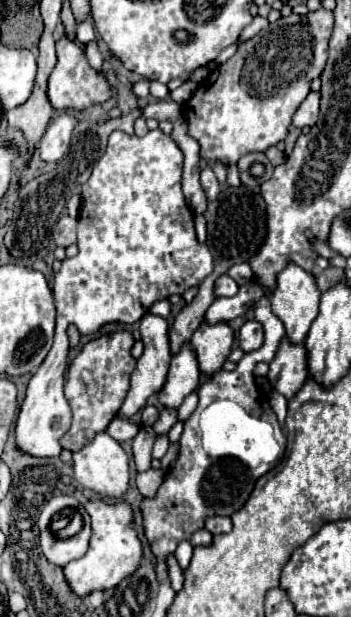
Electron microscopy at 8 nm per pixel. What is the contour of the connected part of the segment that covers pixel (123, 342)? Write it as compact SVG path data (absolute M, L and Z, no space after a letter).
M117 331L113 335L103 335L99 339L89 341L81 353L73 359L67 371L67 385L65 397L73 411L73 423L69 431L61 437L61 447L67 451L77 451L93 439L93 435L107 429L111 419L119 413L127 391L129 391L129 377L135 369L135 359L131 355L135 339L129 331Z

